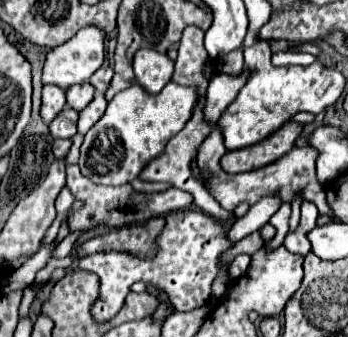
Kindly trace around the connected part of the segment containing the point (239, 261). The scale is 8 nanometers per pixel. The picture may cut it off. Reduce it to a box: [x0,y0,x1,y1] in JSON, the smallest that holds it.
[231,254,251,280]

